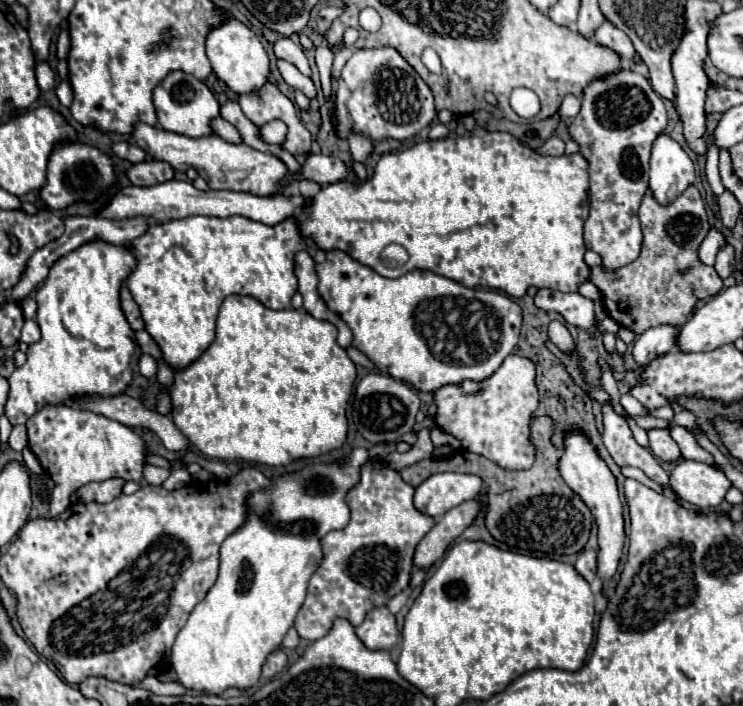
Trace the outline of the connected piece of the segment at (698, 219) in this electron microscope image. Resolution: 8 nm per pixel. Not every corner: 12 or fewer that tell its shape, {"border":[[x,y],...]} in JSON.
{"border":[[694,185],[648,193],[636,261],[590,271],[608,315],[638,335],[680,327],[722,289],[698,261],[710,225]]}

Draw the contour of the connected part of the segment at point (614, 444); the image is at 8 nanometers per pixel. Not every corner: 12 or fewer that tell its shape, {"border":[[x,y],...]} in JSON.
{"border":[[602,405],[602,439],[620,467],[642,469],[668,489],[668,473],[634,441],[628,423]]}

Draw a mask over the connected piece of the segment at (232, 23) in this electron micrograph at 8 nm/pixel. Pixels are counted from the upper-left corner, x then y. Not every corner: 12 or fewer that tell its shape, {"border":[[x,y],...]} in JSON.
{"border":[[226,19],[206,35],[212,71],[238,95],[270,79],[252,29]]}

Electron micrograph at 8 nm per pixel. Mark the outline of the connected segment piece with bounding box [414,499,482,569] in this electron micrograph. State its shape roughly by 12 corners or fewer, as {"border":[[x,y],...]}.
{"border":[[472,499],[442,515],[418,543],[414,565],[432,567],[472,525],[482,503]]}

